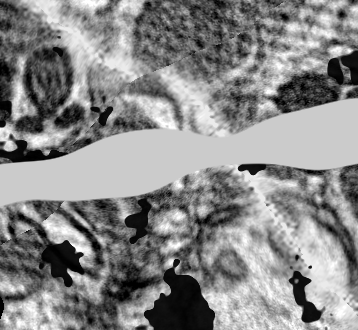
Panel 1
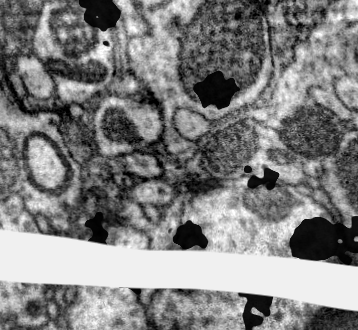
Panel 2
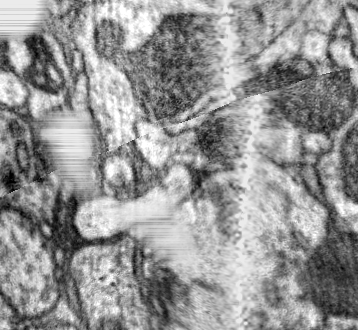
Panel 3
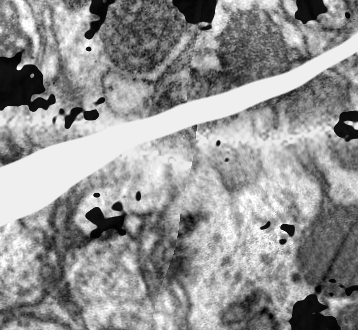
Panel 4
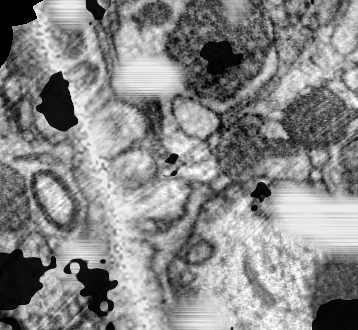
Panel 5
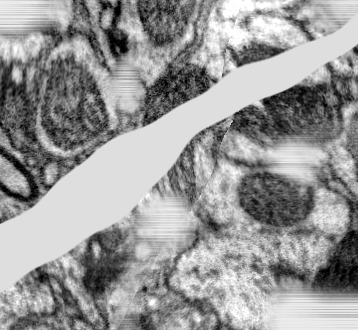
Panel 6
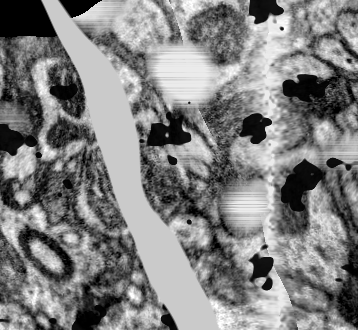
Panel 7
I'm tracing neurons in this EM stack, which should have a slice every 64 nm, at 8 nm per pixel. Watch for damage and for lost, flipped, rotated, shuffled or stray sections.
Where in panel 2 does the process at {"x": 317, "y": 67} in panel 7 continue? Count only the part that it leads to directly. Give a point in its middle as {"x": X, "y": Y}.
{"x": 327, "y": 99}

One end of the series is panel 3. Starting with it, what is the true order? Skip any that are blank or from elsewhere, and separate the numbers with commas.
3, 4, 5, 2, 1, 6, 7

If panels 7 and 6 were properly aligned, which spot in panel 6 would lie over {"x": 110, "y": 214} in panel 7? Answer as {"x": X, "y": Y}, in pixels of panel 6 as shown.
{"x": 63, "y": 142}

